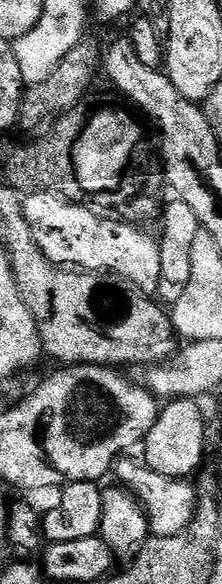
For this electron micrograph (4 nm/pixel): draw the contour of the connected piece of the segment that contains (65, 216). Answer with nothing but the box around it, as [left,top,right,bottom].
[24,192,161,294]

